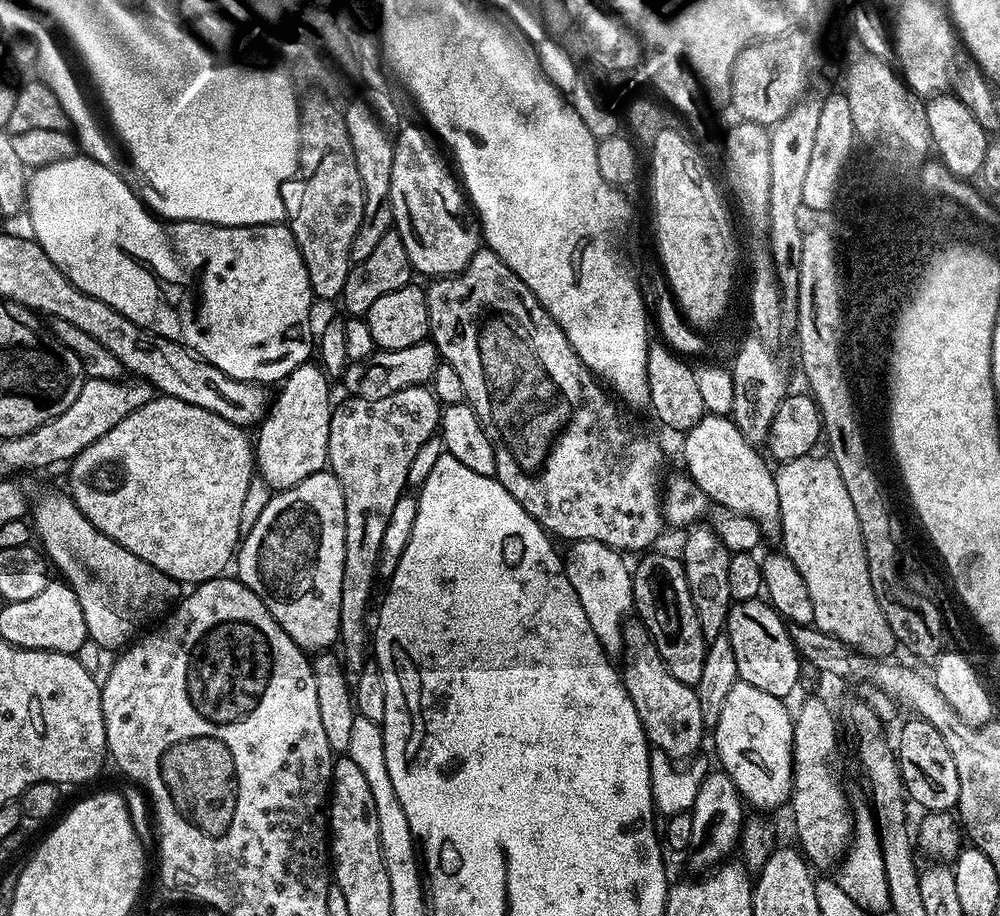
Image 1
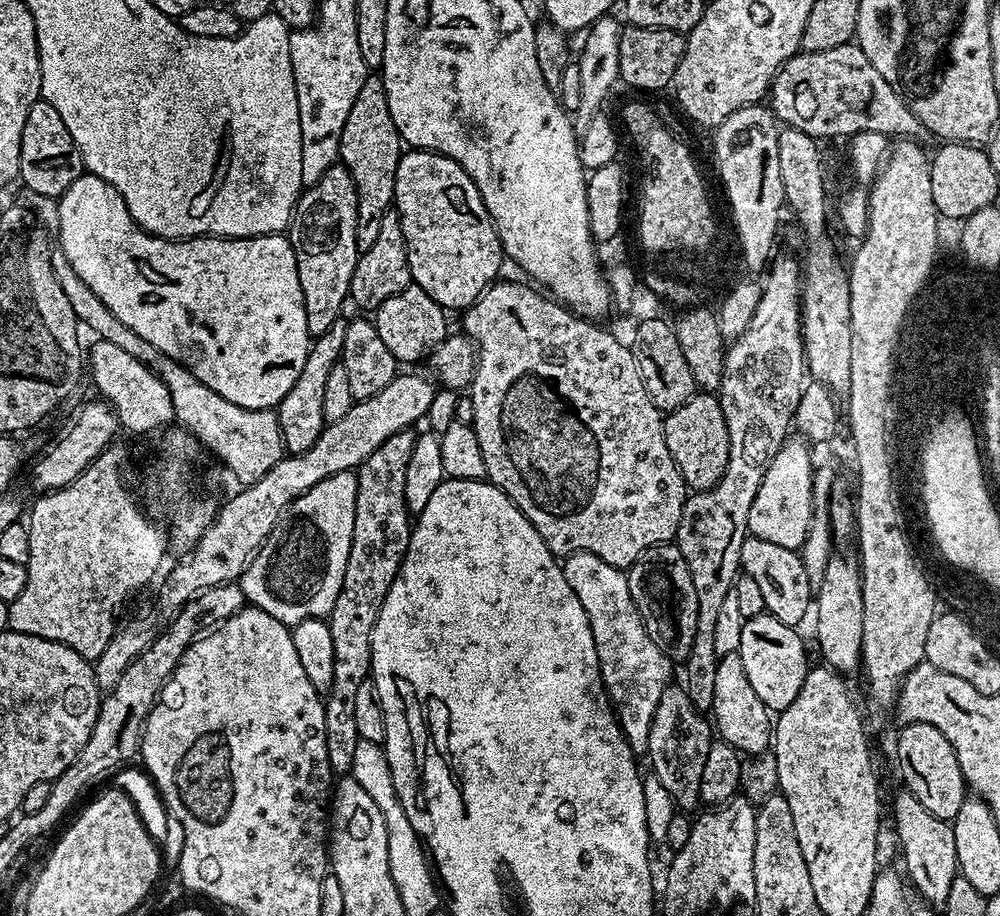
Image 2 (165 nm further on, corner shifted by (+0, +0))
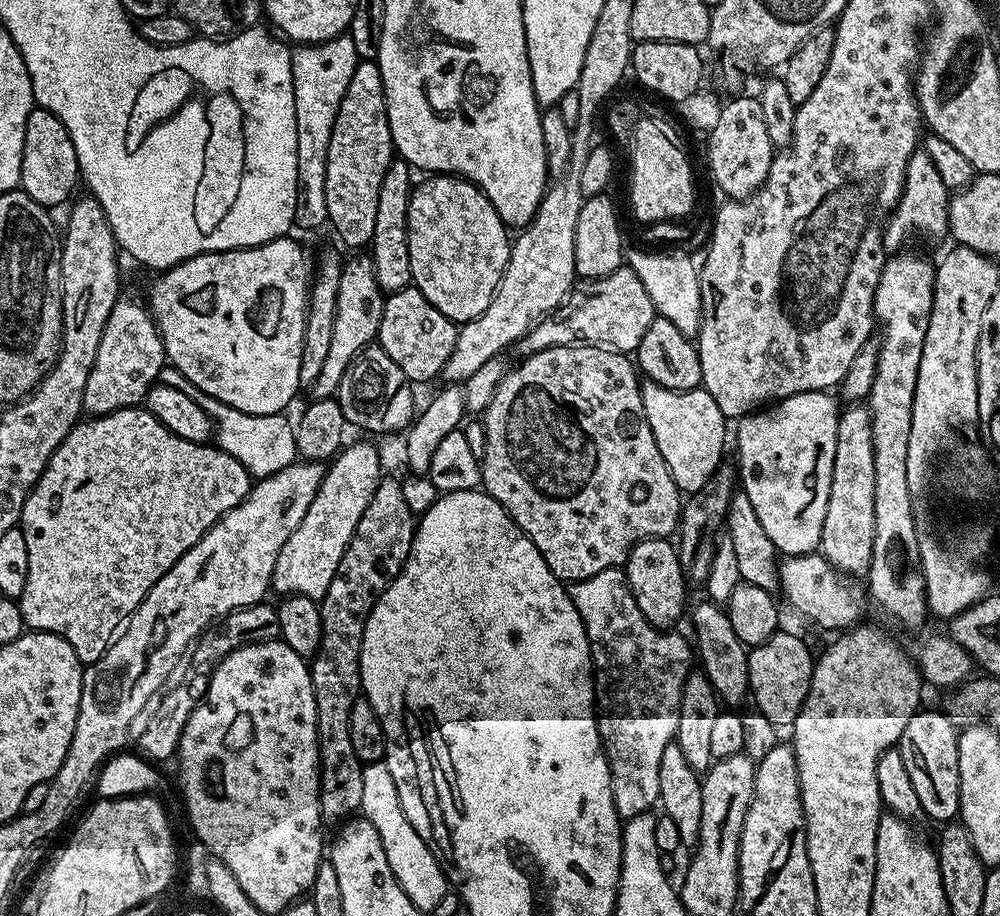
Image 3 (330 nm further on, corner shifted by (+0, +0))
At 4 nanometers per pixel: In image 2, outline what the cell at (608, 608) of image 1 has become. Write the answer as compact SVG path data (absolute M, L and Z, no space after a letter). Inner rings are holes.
M571 552L563 557L562 567L566 582L570 582L570 590L578 594L578 602L582 602L582 610L586 610L594 634L594 650L598 650L604 689L622 734L633 753L647 753L654 710L658 710L662 690L668 688L673 679L673 661L662 654L662 650L654 646L654 638L646 634L638 606L634 606L634 598L630 598L625 569L610 566L610 562L602 562L598 554L589 552Z

